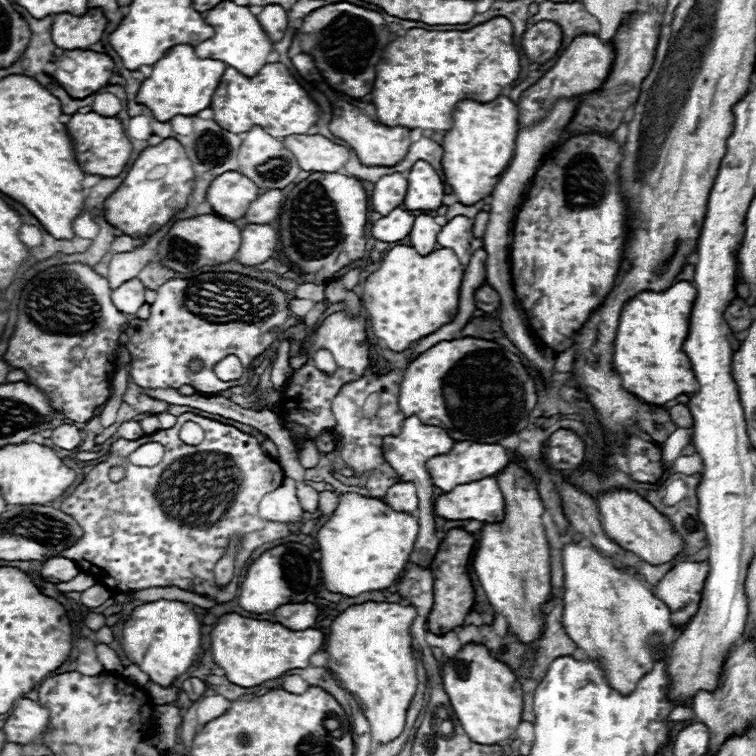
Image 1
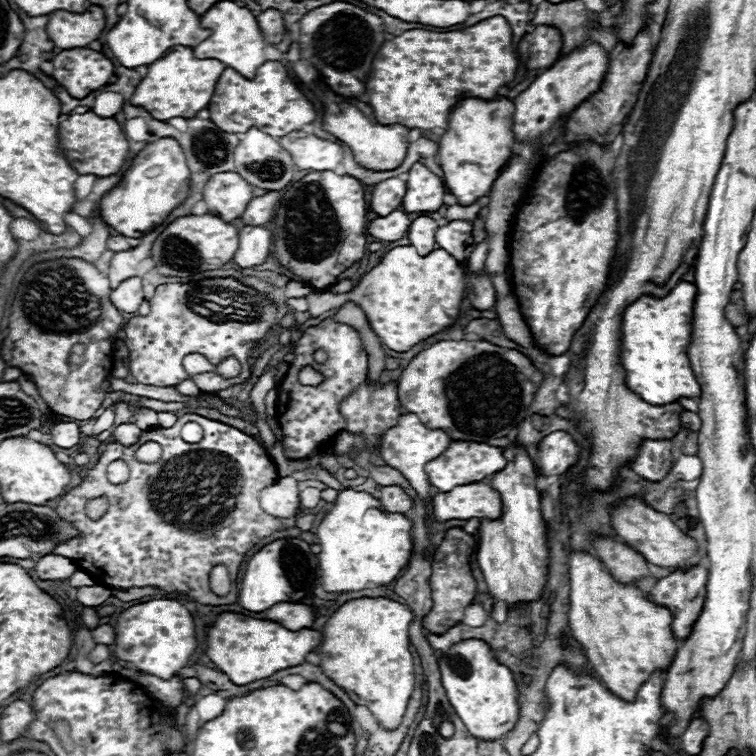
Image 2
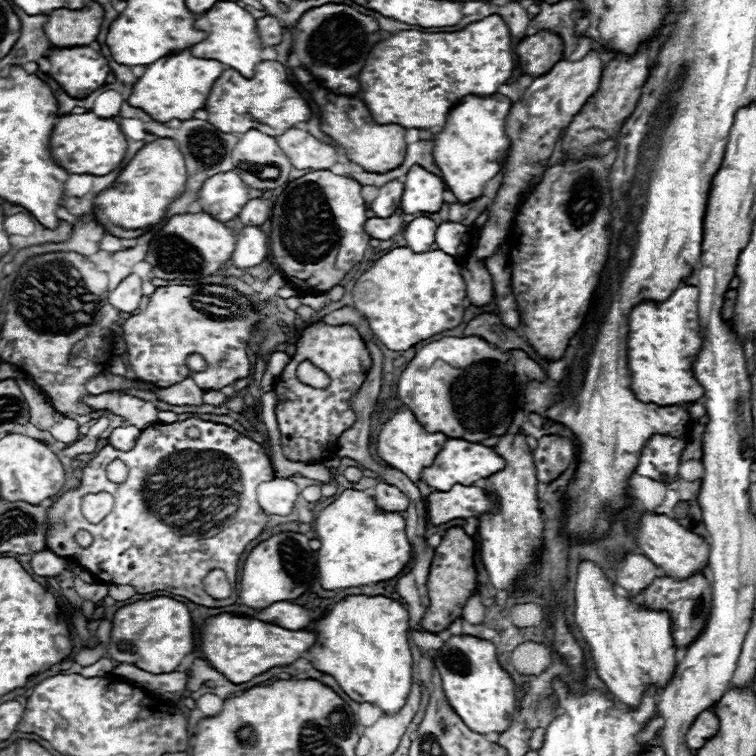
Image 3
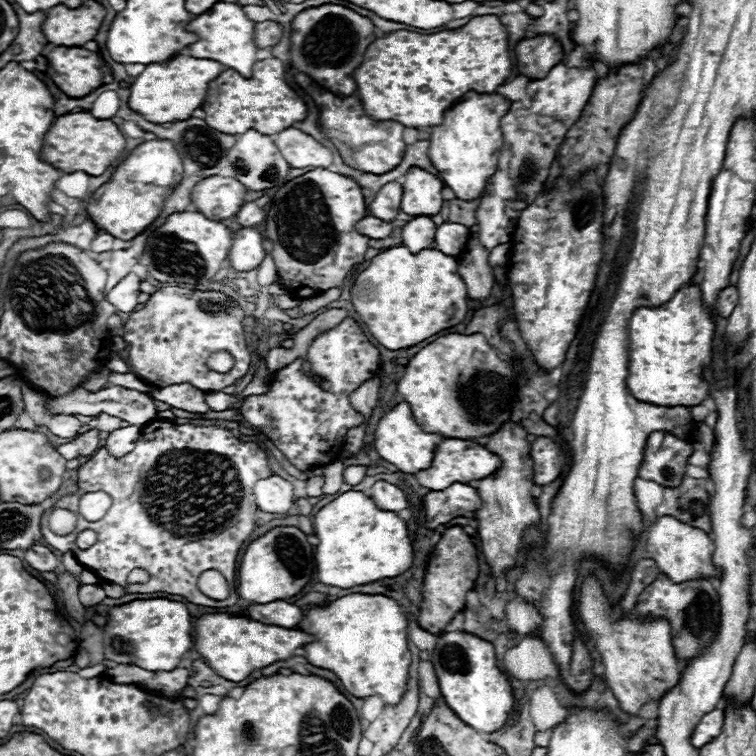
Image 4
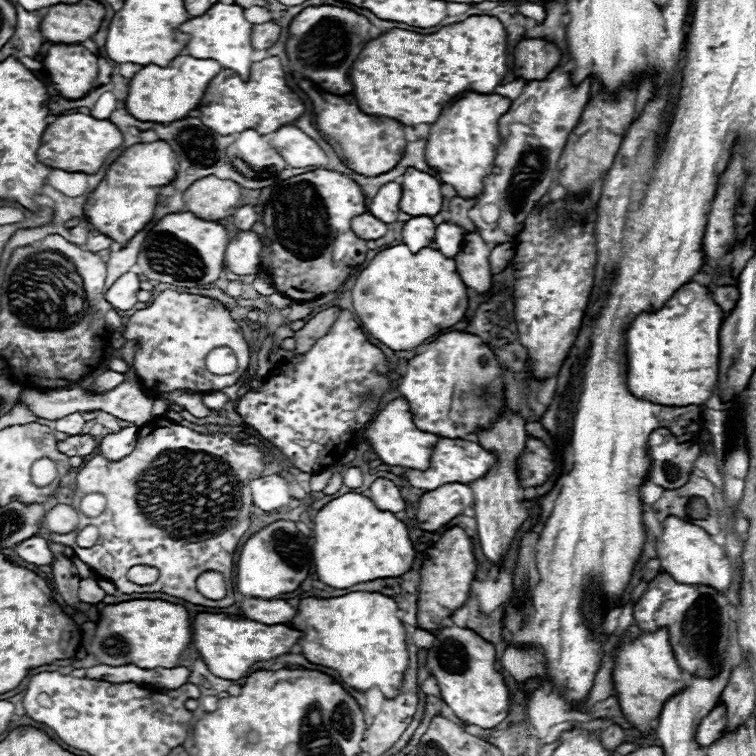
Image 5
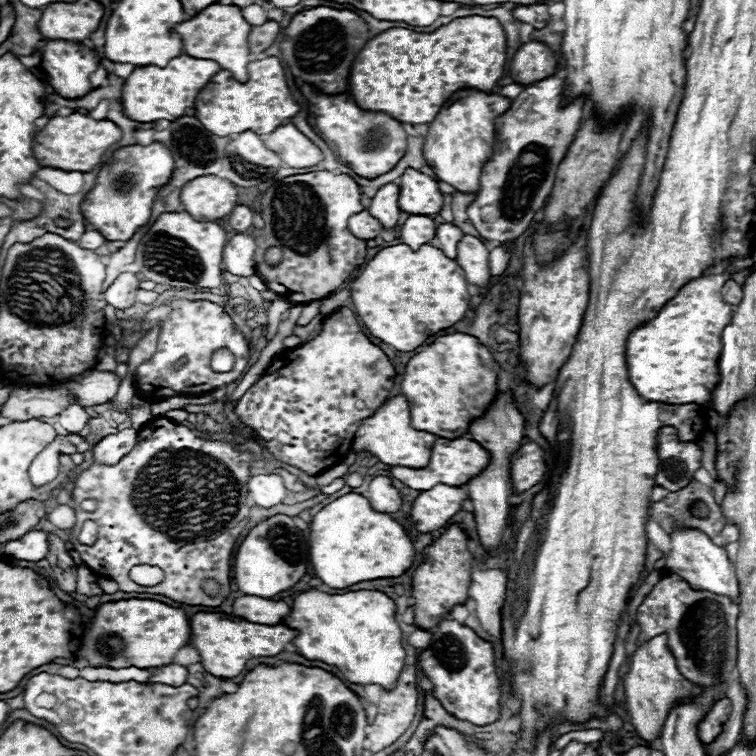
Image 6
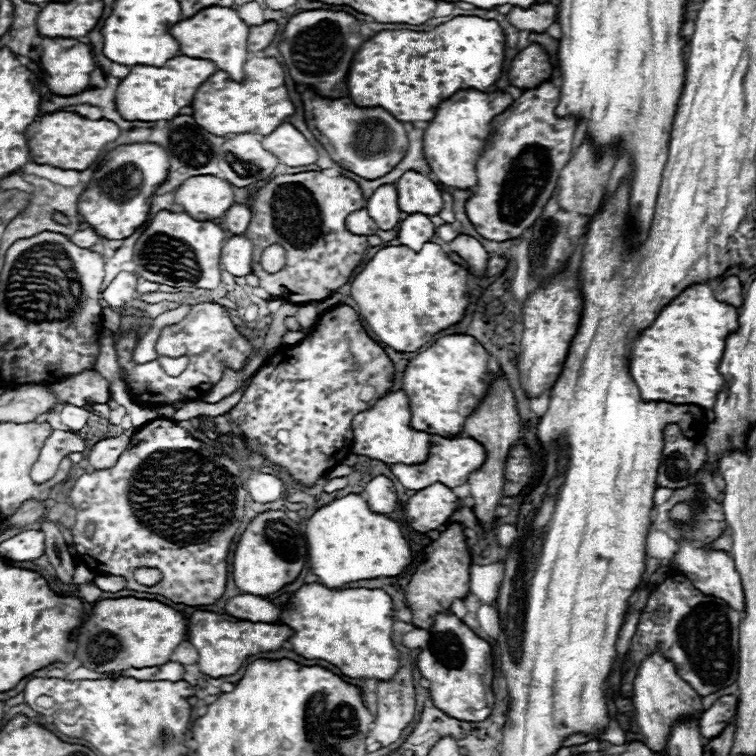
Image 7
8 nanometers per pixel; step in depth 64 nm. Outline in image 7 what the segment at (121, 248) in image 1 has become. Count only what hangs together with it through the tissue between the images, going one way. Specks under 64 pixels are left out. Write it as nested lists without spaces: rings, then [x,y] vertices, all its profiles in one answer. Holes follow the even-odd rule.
[[[86,228],[86,230],[76,232],[70,240],[72,240],[76,246],[80,246],[80,248],[90,248],[90,246],[94,246],[94,244],[100,240],[100,236],[98,236],[92,228]]]

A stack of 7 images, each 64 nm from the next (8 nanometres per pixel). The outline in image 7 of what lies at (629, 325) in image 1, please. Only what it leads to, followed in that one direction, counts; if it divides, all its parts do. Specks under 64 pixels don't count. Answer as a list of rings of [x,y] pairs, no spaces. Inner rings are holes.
[[[706,284],[688,286],[676,296],[658,318],[634,340],[630,358],[630,376],[642,398],[670,404],[698,404],[712,408],[716,392],[724,386],[718,372],[728,332],[738,328],[738,312],[726,302],[718,302]]]

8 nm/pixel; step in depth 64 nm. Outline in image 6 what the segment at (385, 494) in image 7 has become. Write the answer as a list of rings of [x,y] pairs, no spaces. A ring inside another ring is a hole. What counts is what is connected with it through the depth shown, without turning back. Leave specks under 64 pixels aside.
[[[376,476],[368,486],[368,500],[378,512],[398,512],[402,508],[402,498],[386,476]]]

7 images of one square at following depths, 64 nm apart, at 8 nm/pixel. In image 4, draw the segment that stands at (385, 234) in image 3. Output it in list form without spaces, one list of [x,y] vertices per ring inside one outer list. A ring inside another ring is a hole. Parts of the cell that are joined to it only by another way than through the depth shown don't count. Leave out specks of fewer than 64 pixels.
[[[366,216],[364,220],[360,220],[360,224],[356,228],[358,228],[360,234],[364,234],[368,238],[382,240],[382,238],[388,238],[392,234],[394,222],[386,222],[386,220],[374,218],[374,216]]]

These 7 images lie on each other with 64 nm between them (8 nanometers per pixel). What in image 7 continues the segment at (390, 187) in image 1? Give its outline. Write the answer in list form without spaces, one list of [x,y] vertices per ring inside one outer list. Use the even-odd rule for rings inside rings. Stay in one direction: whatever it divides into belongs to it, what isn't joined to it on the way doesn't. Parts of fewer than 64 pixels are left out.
[[[384,184],[380,186],[366,204],[368,214],[376,220],[380,230],[392,230],[400,222],[402,210],[398,208],[398,192],[394,184]]]

